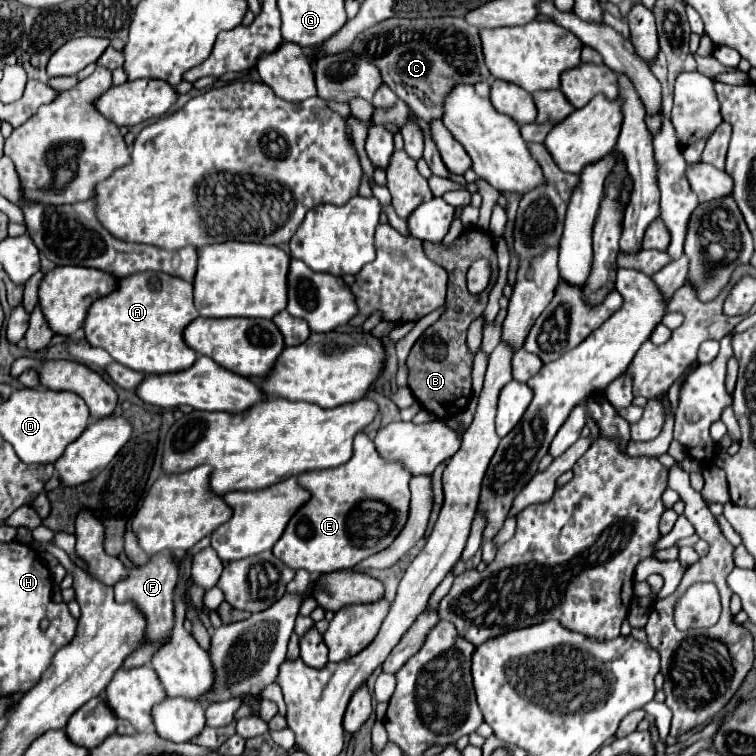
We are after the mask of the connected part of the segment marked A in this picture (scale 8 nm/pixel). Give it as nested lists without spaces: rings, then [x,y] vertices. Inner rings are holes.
[[[135,272],[117,282],[117,288],[95,300],[83,322],[91,346],[103,348],[119,364],[143,374],[167,374],[189,368],[197,354],[183,342],[183,330],[199,316],[193,304],[193,286],[165,272]]]

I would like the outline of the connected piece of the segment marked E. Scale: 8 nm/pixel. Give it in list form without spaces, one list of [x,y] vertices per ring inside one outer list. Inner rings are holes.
[[[365,432],[355,438],[355,454],[347,464],[333,470],[311,470],[297,480],[311,492],[311,500],[289,520],[281,540],[273,546],[273,554],[291,570],[307,570],[315,576],[349,570],[367,556],[385,550],[407,522],[411,474],[399,460],[383,460]],[[355,508],[357,532],[351,522]]]

